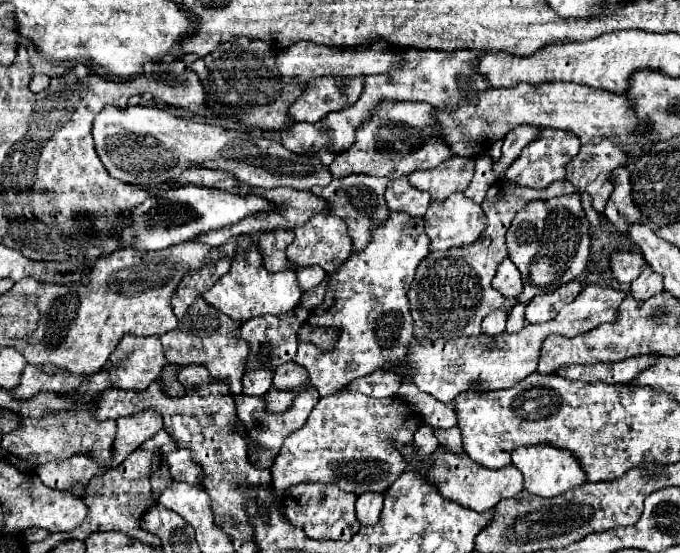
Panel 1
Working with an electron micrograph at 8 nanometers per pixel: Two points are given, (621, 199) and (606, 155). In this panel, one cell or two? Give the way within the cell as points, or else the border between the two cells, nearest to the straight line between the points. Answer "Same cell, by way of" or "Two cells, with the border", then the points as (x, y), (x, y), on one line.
Two cells, with the border (603, 216), (607, 201), (614, 191), (611, 179), (613, 171), (619, 167), (629, 167)

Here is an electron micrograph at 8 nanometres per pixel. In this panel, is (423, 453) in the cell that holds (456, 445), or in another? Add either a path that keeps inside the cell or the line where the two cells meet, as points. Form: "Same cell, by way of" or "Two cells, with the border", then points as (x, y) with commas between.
Two cells, with the border (433, 428), (435, 437), (437, 437), (437, 439), (440, 441), (440, 444)

